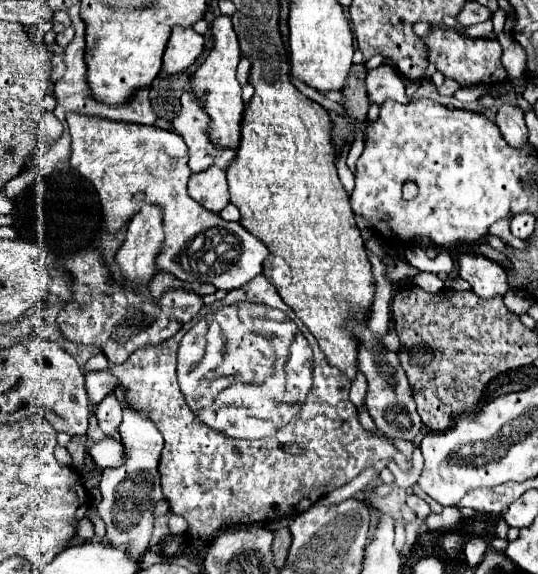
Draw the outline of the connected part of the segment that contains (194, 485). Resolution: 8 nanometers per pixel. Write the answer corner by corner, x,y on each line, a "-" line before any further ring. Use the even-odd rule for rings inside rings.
259,274
259,276
257,276
257,278
253,278
253,280
249,280
249,282
247,282
247,284
245,284
245,286
241,286
241,288
237,288
237,290
233,290
233,292
227,292
227,296
225,296
225,304
233,304
233,305
231,305
231,306
230,306
230,305
228,305
228,306
224,306
224,307
222,307
222,308
220,308
220,309
218,309
218,310
216,310
216,311
214,311
214,312
211,312
211,313
209,313
209,314
207,314
207,315
206,315
206,316
205,316
205,317
204,317
204,318
202,318
202,319
200,319
200,320
199,320
199,321
198,321
198,322
197,322
197,323
196,323
196,324
195,324
195,325
194,325
194,326
193,326
193,327
192,327
192,328
191,328
191,329
190,329
190,330
189,330
189,331
188,331
188,332
187,332
187,333
186,333
186,334
185,334
185,335
184,335
184,336
183,336
183,338
182,338
182,340
181,340
181,342
180,342
180,346
179,346
179,348
178,348
178,352
177,352
177,348
175,348
175,342
173,342
173,344
171,344
171,342
169,342
169,340
165,340
165,342
161,342
161,344
157,344
157,346
143,346
143,348
141,348
141,350
135,350
135,352
133,352
133,354
131,354
131,356
129,356
129,358
127,358
127,362
123,362
123,364
119,364
119,366
111,366
111,368
109,368
109,370
111,370
111,372
113,372
113,374
115,374
115,378
117,378
117,380
119,380
119,388
123,388
123,392
125,392
125,396
127,396
127,400
129,400
129,402
131,402
131,406
133,406
133,408
135,408
135,410
137,410
137,412
141,412
141,414
145,414
145,416
149,416
149,418
151,418
151,420
153,420
153,422
155,422
155,426
157,426
157,430
159,430
159,432
161,432
161,434
163,434
163,440
165,440
165,446
163,446
163,450
161,450
161,458
159,458
159,474
161,474
161,488
163,488
163,496
165,496
165,500
167,500
167,502
169,502
169,506
171,506
171,512
173,512
173,514
177,514
177,516
183,516
183,518
185,518
185,520
187,520
187,534
189,534
189,536
191,536
191,542
193,542
193,544
197,544
197,546
209,546
209,544
211,544
211,542
213,542
213,540
215,540
215,538
217,538
217,536
219,536
219,534
221,534
221,532
223,532
223,530
227,530
227,528
231,528
231,526
239,526
239,524
245,524
245,526
247,526
247,524
263,524
263,522
277,522
277,520
279,520
279,516
297,516
297,514
301,514
301,512
305,512
305,510
307,510
307,508
309,508
309,506
313,506
313,504
315,504
315,502
317,502
317,500
319,500
319,498
321,498
321,496
325,496
325,494
329,494
329,492
331,492
331,490
335,490
335,488
339,488
339,486
343,486
343,484
347,484
347,482
351,482
351,480
353,480
353,478
355,478
355,476
359,476
359,472
361,472
361,470
365,470
365,468
367,468
367,466
373,466
373,464
375,464
375,462
379,462
379,460
387,460
387,458
395,458
395,462
397,462
397,464
399,464
399,466
401,466
401,468
403,468
403,470
409,470
409,468
411,468
411,462
407,462
407,460
405,460
405,456
403,456
403,454
401,454
401,452
397,452
397,450
395,450
395,448
393,448
393,446
391,446
391,444
389,444
389,442
387,442
387,440
383,440
383,438
375,438
375,436
371,436
371,434
369,434
369,432
367,432
367,430
365,430
365,428
363,428
363,426
361,426
361,424
359,424
359,420
357,420
357,410
355,410
355,406
353,406
353,404
351,404
351,402
349,402
349,378
345,378
345,374
341,374
341,372
339,372
339,370
337,370
337,368
333,368
333,366
329,366
329,362
327,362
327,360
325,360
325,356
313,356
313,367
305,367
305,362
304,362
304,361
302,361
302,367
301,367
301,361
299,361
299,359
297,359
297,325
296,325
296,324
295,324
295,322
293,322
293,320
291,320
291,318
287,318
287,314
289,314
289,316
293,316
293,310
291,310
291,308
289,308
289,306
287,306
287,304
285,304
285,302
283,302
283,300
281,300
281,296
279,296
279,294
277,294
277,290
275,290
275,288
273,288
273,284
271,284
271,282
269,282
269,280
267,280
267,278
265,278
265,276
263,276
263,274
-
228,341
229,341
229,342
230,342
230,344
231,344
231,343
232,343
232,344
233,344
233,345
235,345
235,346
237,346
237,347
238,347
238,346
241,346
241,347
243,347
243,346
244,346
244,347
245,347
245,348
247,348
247,354
251,354
251,352
253,352
253,359
256,359
256,358
257,358
257,356
258,356
258,355
259,355
259,356
258,356
258,357
259,357
259,358
260,358
260,359
261,359
261,378
265,378
265,380
267,380
267,382
261,382
261,384
251,384
251,383
242,383
242,382
237,382
237,383
234,383
234,384
232,384
232,385
230,385
230,386
229,386
229,387
227,387
227,388
226,388
226,389
224,389
224,390
223,390
223,391
221,391
221,392
220,392
220,393
219,393
219,392
217,392
217,394
207,394
207,396
203,396
203,394
197,394
197,396
193,396
193,398
189,398
189,404
191,404
191,408
193,408
193,410
195,410
195,412
197,412
197,414
199,414
199,416
201,416
201,418
197,418
197,416
195,416
195,414
193,414
193,410
191,410
191,408
189,408
189,406
187,406
187,402
185,402
185,398
183,398
183,396
185,396
185,388
181,388
181,390
179,390
179,384
177,384
177,377
178,377
178,383
179,383
179,376
177,376
177,372
175,372
175,364
177,364
177,354
179,354
179,356
181,356
181,358
183,358
183,356
185,356
185,360
183,360
183,362
193,362
193,360
195,360
195,358
197,358
197,354
199,354
199,352
195,352
195,350
201,350
201,358
203,358
203,354
207,354
207,350
219,350
219,348
221,348
221,350
223,350
223,348
225,348
225,356
223,356
223,358
219,358
219,356
215,356
215,354
213,354
213,366
218,366
218,362
228,362
228,359
234,359
234,356
235,356
235,353
236,353
236,350
233,350
233,348
235,348
235,347
229,347
229,348
228,348
228,346
229,346
229,344
228,344
-
299,388
309,388
309,390
307,390
307,396
305,396
305,400
303,400
303,402
299,402
299,400
301,400
301,398
299,398
-
289,444
297,444
297,446
299,446
299,448
303,448
303,454
289,454
289,452
287,452
287,446
289,446

